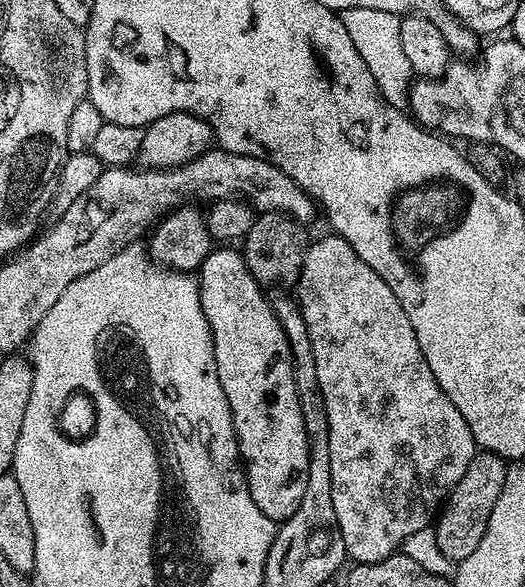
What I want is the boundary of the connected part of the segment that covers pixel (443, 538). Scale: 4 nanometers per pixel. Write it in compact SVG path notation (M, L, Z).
M478 451L474 455L474 459L470 459L470 467L466 467L462 479L458 479L458 483L448 494L448 500L442 506L442 512L434 521L438 548L442 551L442 555L446 555L446 559L458 563L462 559L466 559L466 555L478 551L478 543L482 543L482 535L486 535L486 523L490 523L490 511L494 511L494 503L498 503L498 495L502 495L502 487L506 483L508 467L509 462L493 453Z

